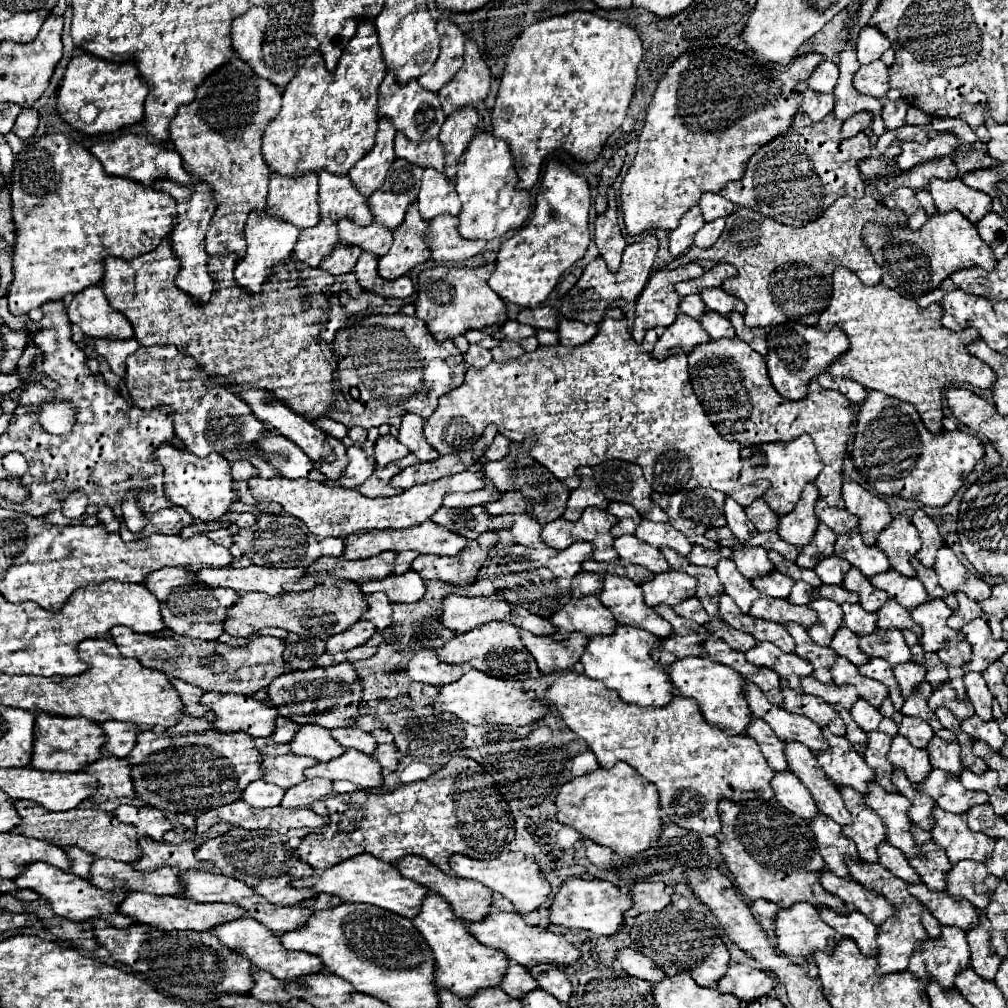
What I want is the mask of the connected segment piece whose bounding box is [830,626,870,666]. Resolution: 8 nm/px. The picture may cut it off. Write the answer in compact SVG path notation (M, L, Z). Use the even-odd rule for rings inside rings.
M842 626L842 628L836 632L830 648L832 648L836 654L848 658L848 660L850 660L852 664L856 664L856 666L866 664L866 662L870 660L870 658L860 650L860 646L858 646L858 636L856 636L852 630L848 630L846 626Z

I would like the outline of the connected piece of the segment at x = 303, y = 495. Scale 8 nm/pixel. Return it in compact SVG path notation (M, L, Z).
M472 470L444 476L430 484L412 486L400 496L392 498L366 498L356 488L342 488L342 486L326 486L314 480L286 480L282 476L276 478L252 478L248 480L248 486L258 502L278 502L286 514L300 518L312 534L318 534L322 538L346 538L350 534L362 532L362 530L388 530L388 528L410 528L416 524L426 522L440 506L446 494L452 492L474 492L486 486L484 478Z

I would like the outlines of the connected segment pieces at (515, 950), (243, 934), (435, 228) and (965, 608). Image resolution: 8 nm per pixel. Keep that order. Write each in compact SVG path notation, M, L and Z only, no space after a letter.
M496 894L496 902L492 904L492 910L490 910L488 918L484 922L470 922L468 930L476 936L478 942L482 942L486 946L498 946L500 950L504 950L508 954L508 958L512 962L518 962L520 966L526 966L526 968L532 968L532 966L538 966L538 964L570 966L582 956L580 950L574 948L564 936L548 932L544 928L528 926L524 922L524 918L512 910L512 904L500 894Z
M240 918L240 920L232 920L224 926L216 926L216 936L220 938L220 942L224 942L224 946L228 946L230 950L236 950L238 954L246 954L246 958L260 970L270 972L274 978L278 980L296 980L308 974L318 974L324 970L322 960L318 956L312 956L308 952L290 952L282 946L280 936L274 934L272 930L268 930L264 924L252 920L252 918Z
M440 216L428 222L426 244L436 262L462 262L482 252L486 246L484 240L466 240L460 238L456 230L456 216Z
M956 592L956 598L958 598L960 606L958 606L958 610L952 614L952 618L948 618L948 626L950 626L952 630L962 630L962 626L964 626L966 622L974 620L974 618L984 618L984 620L988 620L988 614L984 614L982 608L980 608L976 602L968 600L968 598L966 598L964 594L960 594L960 592Z

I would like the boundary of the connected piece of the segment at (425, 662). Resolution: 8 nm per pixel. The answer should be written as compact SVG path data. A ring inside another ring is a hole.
M422 648L420 652L416 652L412 656L412 660L408 662L408 670L406 672L416 682L432 684L432 686L444 686L444 684L456 682L460 678L460 674L464 674L464 668L462 666L444 664L444 662L438 660L436 650Z

